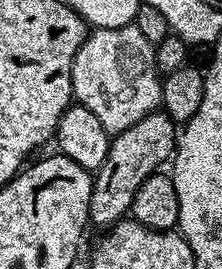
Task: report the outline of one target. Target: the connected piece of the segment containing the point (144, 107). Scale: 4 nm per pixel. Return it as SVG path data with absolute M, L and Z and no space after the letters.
M135 23L118 29L97 28L84 37L82 46L76 51L72 63L72 94L75 103L86 106L98 117L98 122L109 132L115 134L134 126L142 118L157 111L162 104L162 73L156 66L156 49L136 28Z

